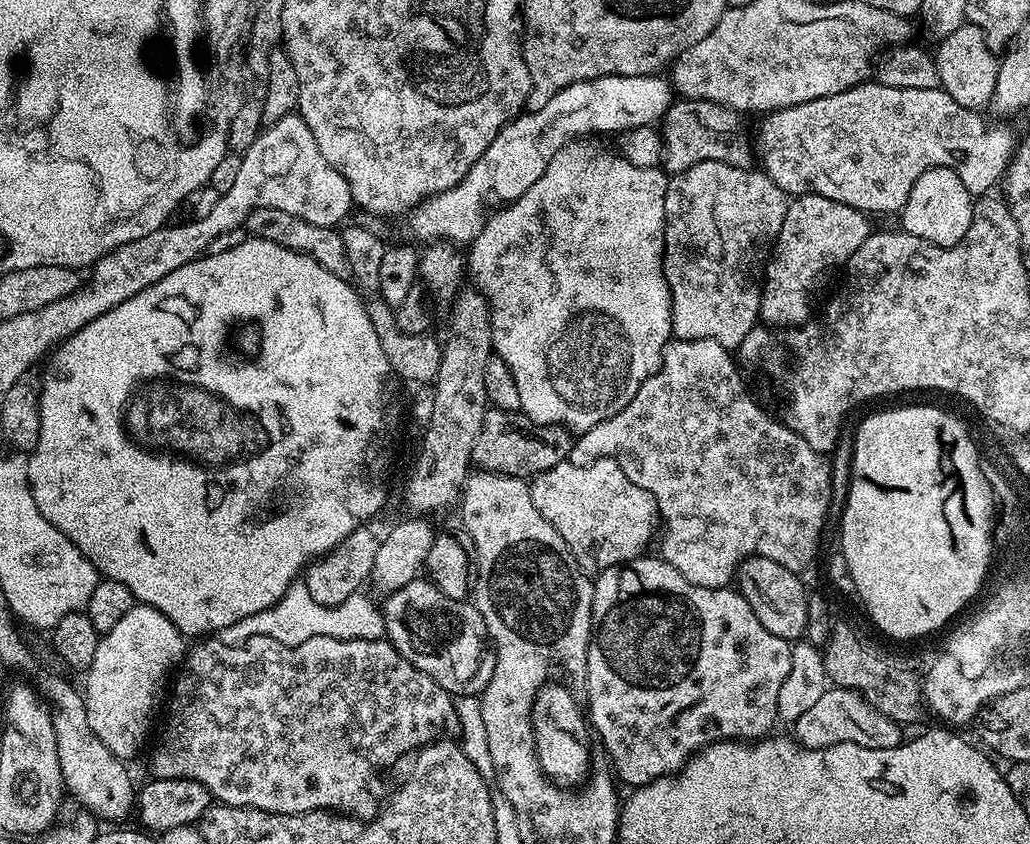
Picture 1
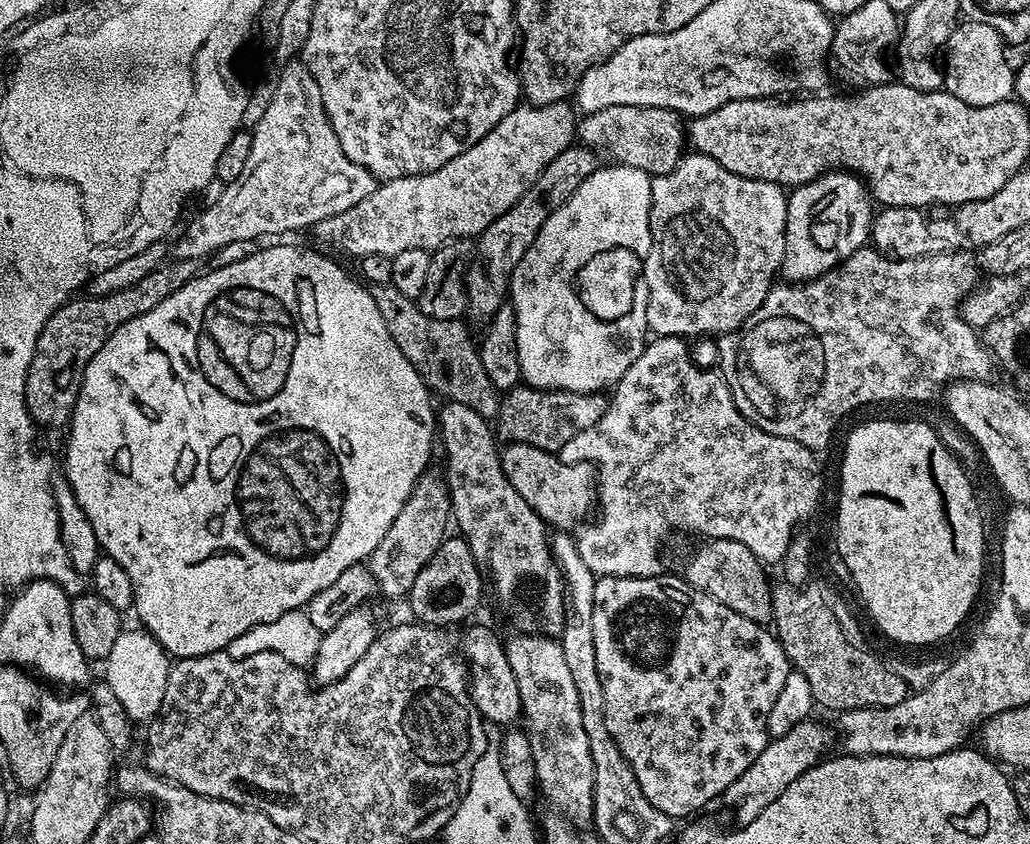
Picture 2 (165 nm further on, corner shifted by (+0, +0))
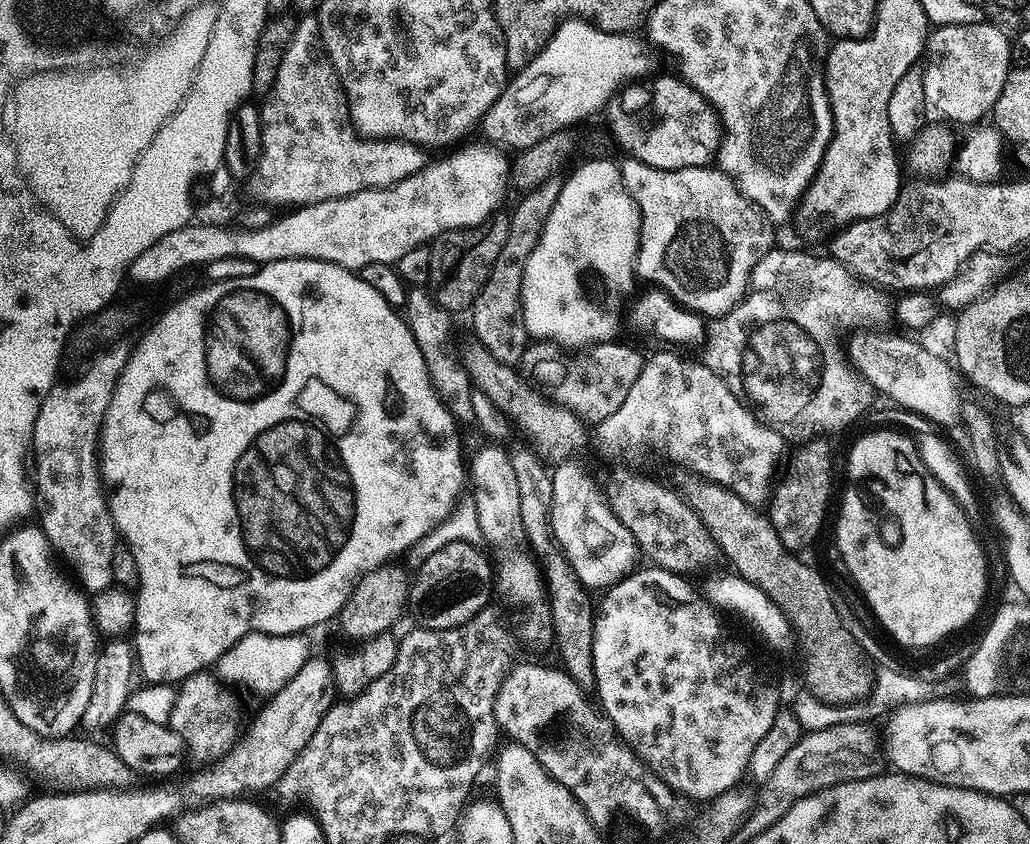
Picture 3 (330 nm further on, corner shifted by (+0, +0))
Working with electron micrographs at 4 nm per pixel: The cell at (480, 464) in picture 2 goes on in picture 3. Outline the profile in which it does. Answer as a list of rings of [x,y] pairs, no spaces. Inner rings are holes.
[[[409,287],[402,315],[408,322],[408,329],[414,334],[414,342],[418,342],[418,350],[422,350],[422,362],[426,362],[428,377],[438,398],[446,406],[446,410],[452,415],[452,419],[456,421],[457,425],[475,425],[476,415],[471,397],[474,391],[472,379],[468,377],[454,355],[453,317],[445,308],[436,304],[427,287]]]

